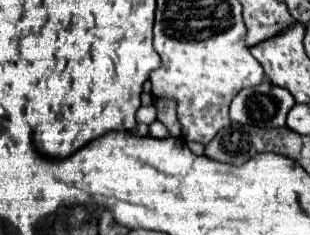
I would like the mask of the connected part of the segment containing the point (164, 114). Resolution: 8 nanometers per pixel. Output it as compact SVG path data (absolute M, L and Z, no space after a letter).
M158 99L156 101L156 109L158 109L158 121L166 125L166 129L170 131L172 137L182 137L182 131L180 131L180 123L176 119L176 105L172 101L164 101L164 99Z

